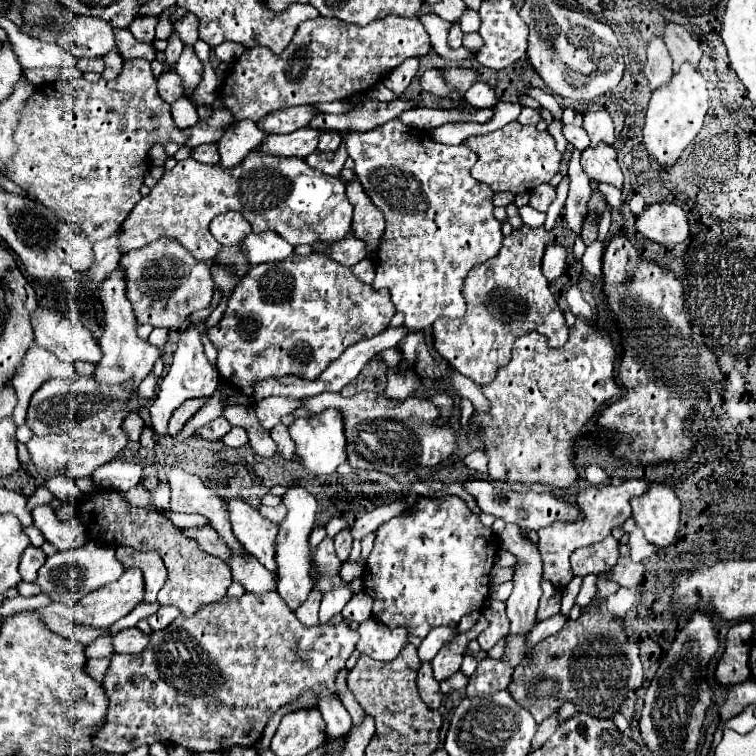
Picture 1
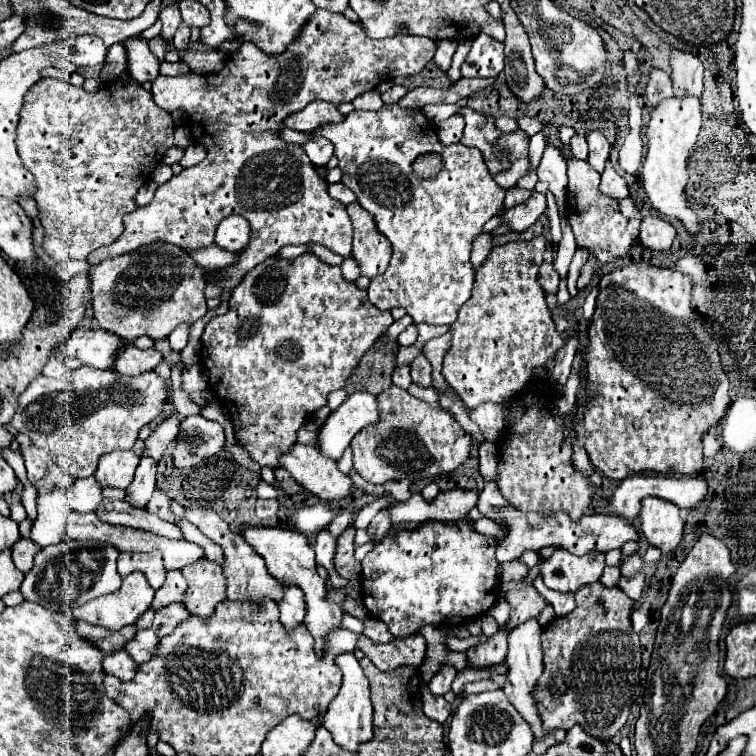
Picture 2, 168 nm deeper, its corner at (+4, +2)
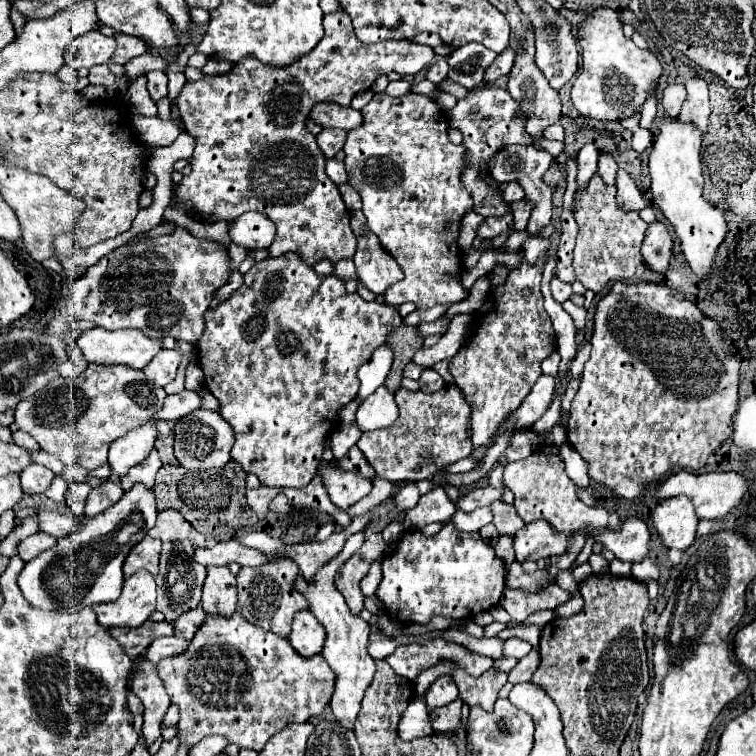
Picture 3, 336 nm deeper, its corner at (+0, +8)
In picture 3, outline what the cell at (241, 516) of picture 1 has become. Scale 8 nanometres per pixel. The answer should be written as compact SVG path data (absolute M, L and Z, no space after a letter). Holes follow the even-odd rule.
M357 532L353 536L347 538L345 548L325 566L321 566L321 570L317 570L317 574L313 576L313 580L305 580L301 574L295 580L295 588L297 592L301 592L301 596L305 596L305 600L309 600L309 610L313 610L313 614L317 616L319 624L323 624L325 628L325 648L323 648L323 658L325 662L331 666L331 670L337 674L335 680L335 692L331 698L331 710L335 716L335 722L341 724L347 730L353 730L355 726L355 718L359 714L361 708L361 700L365 696L367 686L373 680L375 674L375 664L373 658L367 652L367 640L369 640L369 624L361 618L351 614L351 610L345 604L345 598L341 596L341 592L337 592L335 588L335 572L339 570L339 566L363 544L363 534Z

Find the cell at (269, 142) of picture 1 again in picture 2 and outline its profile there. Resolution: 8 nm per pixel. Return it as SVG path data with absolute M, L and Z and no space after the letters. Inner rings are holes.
M383 104L383 108L377 112L353 110L345 118L345 122L325 126L325 130L317 130L317 136L331 140L337 150L339 168L345 170L341 182L355 192L361 208L365 208L373 216L377 230L393 246L393 258L391 258L389 270L373 278L367 290L371 304L377 306L379 310L393 310L401 306L415 320L415 324L425 322L425 324L449 326L457 320L457 312L469 300L469 294L473 288L475 274L469 262L471 242L473 238L481 234L483 224L491 220L503 208L501 204L505 200L505 190L489 174L489 170L493 174L499 174L511 168L509 158L507 158L509 154L501 154L501 150L495 148L497 140L505 136L505 132L501 132L491 122L487 122L487 116L481 116L479 112L467 106L461 108L459 112L465 116L465 122L467 122L463 138L461 138L465 146L461 142L443 146L435 134L433 124L425 118L421 110L401 108L399 104ZM423 154L437 154L441 158L441 168L437 172L425 172L425 175L415 172L413 163Z

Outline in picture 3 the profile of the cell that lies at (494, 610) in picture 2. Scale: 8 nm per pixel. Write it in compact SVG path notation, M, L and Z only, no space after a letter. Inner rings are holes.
M511 638L511 640L505 640L505 646L503 646L503 656L513 656L513 658L523 658L527 656L531 650L531 644L525 642L525 640L517 640L517 638Z

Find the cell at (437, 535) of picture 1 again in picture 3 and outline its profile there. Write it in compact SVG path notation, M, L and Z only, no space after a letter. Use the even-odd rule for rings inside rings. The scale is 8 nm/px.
M449 522L433 536L405 532L395 550L381 558L383 578L377 598L401 622L427 624L433 616L473 618L495 606L505 590L505 564L479 532L459 532Z

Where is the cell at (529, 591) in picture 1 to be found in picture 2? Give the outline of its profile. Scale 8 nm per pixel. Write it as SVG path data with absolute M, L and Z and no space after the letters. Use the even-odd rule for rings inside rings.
M535 618L513 628L513 632L509 634L509 658L505 660L505 664L509 666L509 672L507 672L507 682L503 686L503 692L507 694L509 702L517 708L517 712L523 716L523 720L531 726L535 740L543 740L543 736L545 736L545 730L541 728L541 718L537 712L537 700L531 694L543 672L543 652L541 652L539 636L541 636L541 626Z

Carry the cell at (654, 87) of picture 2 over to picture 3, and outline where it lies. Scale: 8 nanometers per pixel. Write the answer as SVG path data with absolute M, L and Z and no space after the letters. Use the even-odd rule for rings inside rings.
M667 84L667 88L663 90L663 98L661 98L665 112L673 118L679 116L679 110L681 110L685 96L687 96L687 92L685 92L683 84Z

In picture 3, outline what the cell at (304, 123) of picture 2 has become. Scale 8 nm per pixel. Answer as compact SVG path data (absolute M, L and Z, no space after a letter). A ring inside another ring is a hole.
M321 102L313 106L313 112L309 114L309 118L321 128L343 128L343 130L357 128L363 122L361 112L349 106L339 106L329 102Z

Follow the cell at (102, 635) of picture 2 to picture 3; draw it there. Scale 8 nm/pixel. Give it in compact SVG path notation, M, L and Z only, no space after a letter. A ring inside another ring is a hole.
M147 620L141 628L109 628L109 634L121 644L125 654L139 656L157 636L173 636L173 624Z

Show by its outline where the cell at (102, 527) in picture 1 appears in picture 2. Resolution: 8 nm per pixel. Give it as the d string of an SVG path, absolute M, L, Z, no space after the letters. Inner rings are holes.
M201 560L197 564L185 566L183 574L189 582L183 604L193 616L209 618L217 604L225 600L227 584L221 566L211 560Z

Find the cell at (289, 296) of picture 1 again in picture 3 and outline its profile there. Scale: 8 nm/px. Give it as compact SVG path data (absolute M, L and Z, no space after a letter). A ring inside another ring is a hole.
M295 252L283 254L279 258L265 258L263 262L255 264L243 276L243 286L239 290L235 290L231 294L231 298L227 298L225 302L221 302L215 308L205 312L205 332L203 332L201 340L197 342L199 364L205 372L205 388L221 402L219 414L235 430L235 444L231 450L231 458L235 462L239 462L245 468L245 472L259 476L259 480L265 486L275 486L275 488L285 488L285 486L303 488L303 486L307 486L309 480L317 474L317 464L321 462L321 454L323 454L323 442L333 426L333 420L337 418L337 408L351 402L357 396L357 390L359 390L357 368L361 364L365 364L365 360L369 360L369 356L373 354L373 348L379 348L381 344L385 344L387 334L391 330L395 330L399 324L401 324L401 316L399 316L397 308L387 306L387 304L379 304L379 302L367 302L357 292L349 294L345 290L345 282L341 282L337 276L317 274Z

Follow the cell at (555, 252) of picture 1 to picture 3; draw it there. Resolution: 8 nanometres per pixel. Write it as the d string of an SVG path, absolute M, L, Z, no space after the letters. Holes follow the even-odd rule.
M553 276L553 278L551 278L551 292L553 292L553 298L555 298L559 304L561 304L561 302L565 302L565 300L573 294L571 284L561 282L557 276Z

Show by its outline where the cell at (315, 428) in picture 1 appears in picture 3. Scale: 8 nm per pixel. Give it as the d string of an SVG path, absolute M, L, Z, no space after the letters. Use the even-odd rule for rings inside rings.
M379 386L369 398L361 402L361 406L357 408L355 420L359 430L367 432L367 430L381 430L391 426L397 414L399 410L393 400L393 394L385 386Z

